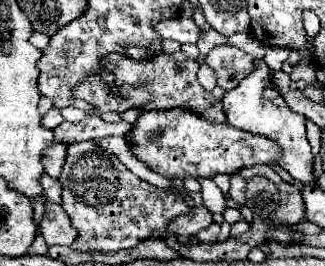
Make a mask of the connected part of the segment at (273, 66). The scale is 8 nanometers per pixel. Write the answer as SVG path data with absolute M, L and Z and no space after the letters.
M269 47L263 61L267 63L269 73L275 75L277 71L281 71L281 65L283 65L283 61L287 61L287 57L289 57L287 49L283 49L283 47Z

